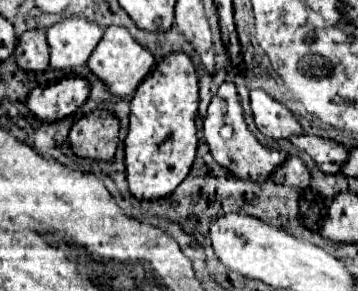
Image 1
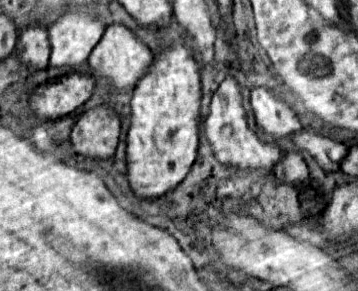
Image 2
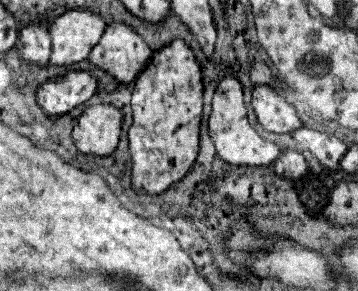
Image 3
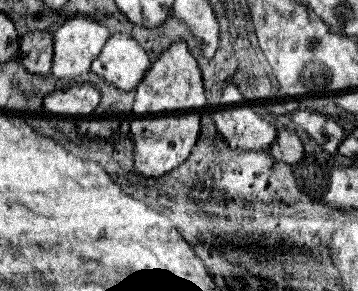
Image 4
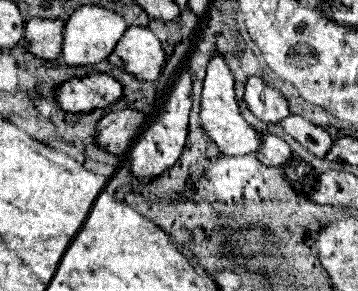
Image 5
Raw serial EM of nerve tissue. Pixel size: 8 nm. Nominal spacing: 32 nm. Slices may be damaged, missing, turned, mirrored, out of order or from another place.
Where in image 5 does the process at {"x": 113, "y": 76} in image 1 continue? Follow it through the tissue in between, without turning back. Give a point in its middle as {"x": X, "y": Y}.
{"x": 140, "y": 53}

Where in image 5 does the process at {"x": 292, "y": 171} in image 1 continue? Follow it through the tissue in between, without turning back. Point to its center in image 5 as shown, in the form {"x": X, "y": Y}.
{"x": 276, "y": 152}

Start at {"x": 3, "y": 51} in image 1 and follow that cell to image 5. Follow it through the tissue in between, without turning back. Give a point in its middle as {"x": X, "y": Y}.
{"x": 1, "y": 27}

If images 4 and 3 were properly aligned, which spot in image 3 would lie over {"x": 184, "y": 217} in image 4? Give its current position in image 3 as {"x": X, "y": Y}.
{"x": 185, "y": 228}

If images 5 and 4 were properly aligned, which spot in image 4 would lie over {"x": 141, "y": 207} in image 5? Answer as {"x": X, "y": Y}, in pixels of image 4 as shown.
{"x": 149, "y": 198}

